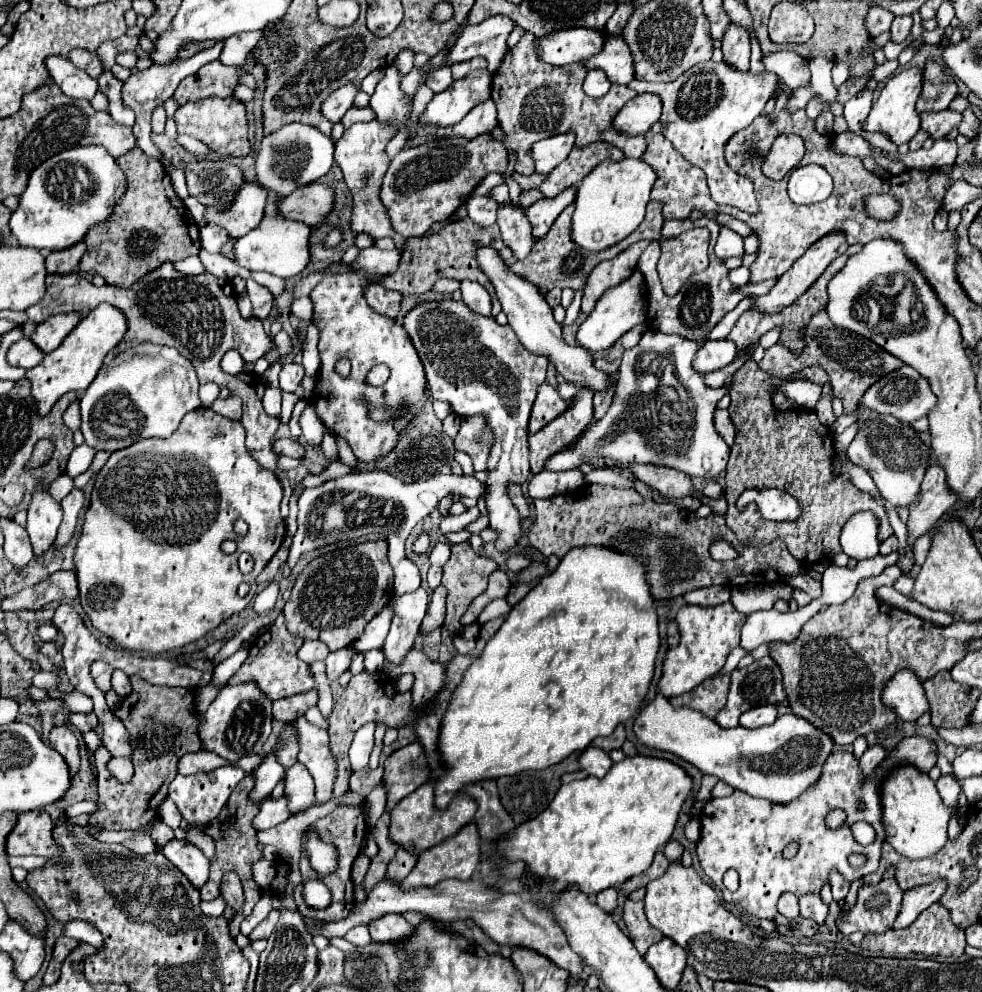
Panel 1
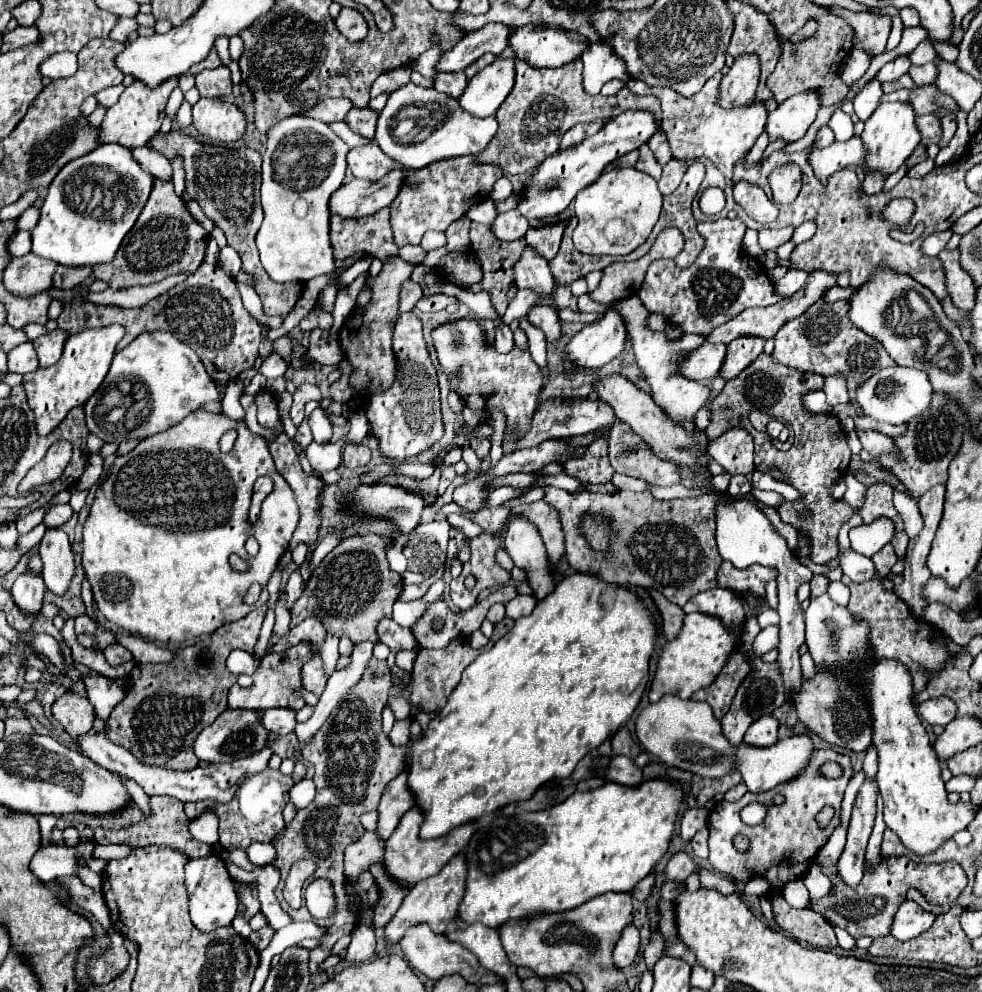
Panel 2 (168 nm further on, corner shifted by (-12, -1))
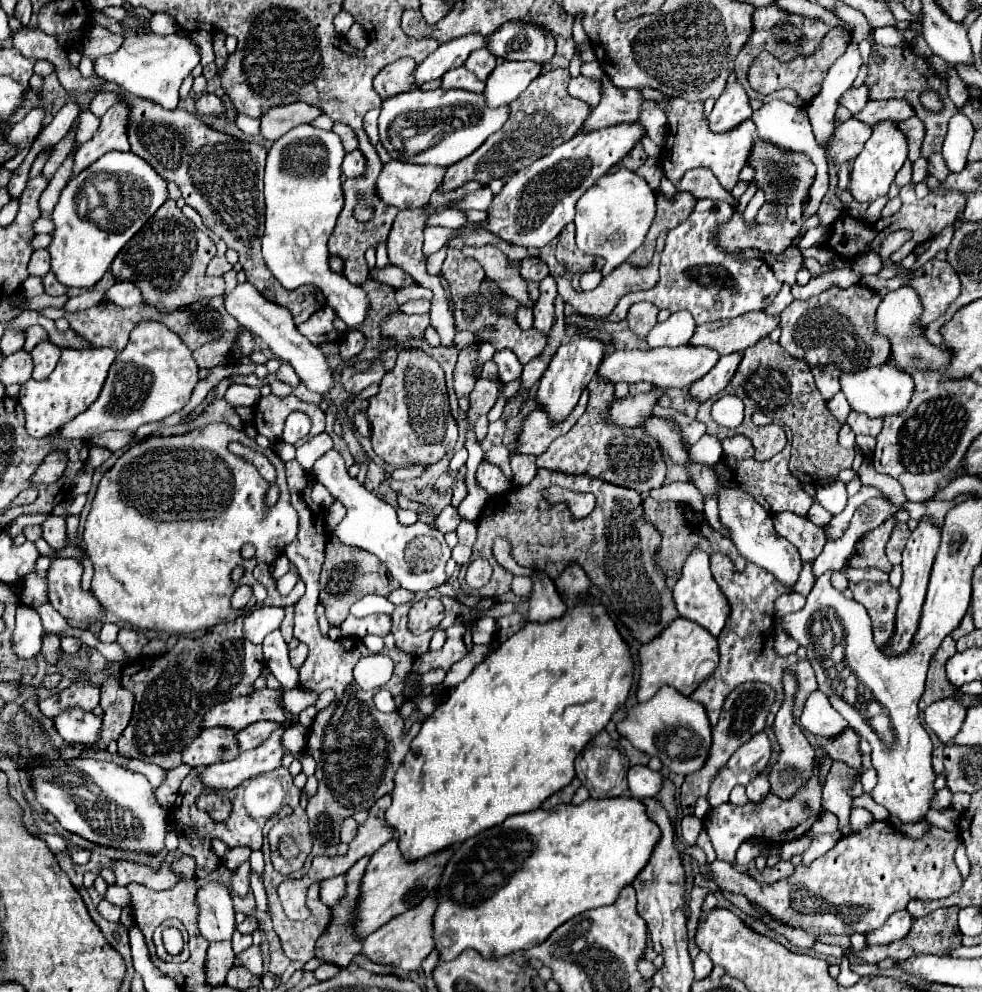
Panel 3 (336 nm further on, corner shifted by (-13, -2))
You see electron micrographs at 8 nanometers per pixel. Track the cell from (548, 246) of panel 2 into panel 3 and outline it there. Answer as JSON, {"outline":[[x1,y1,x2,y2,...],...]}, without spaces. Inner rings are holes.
{"outline":[[527,258,527,260,523,260,519,272,525,282,539,282,541,278,545,278,549,274,549,268,541,258]]}

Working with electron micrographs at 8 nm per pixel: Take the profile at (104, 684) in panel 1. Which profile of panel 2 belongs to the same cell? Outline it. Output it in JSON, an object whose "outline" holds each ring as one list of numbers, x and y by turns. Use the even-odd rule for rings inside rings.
{"outline":[[112,645,112,647,104,649,104,657,106,657,108,665,118,667,122,663,128,663,132,659,132,653,126,647,122,647,122,645]]}

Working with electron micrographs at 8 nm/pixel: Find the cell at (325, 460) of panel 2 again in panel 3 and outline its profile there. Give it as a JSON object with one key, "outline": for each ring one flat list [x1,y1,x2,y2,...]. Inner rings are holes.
{"outline":[[329,450,325,456,321,456,315,466,311,468,311,474,317,482,321,482,345,508,347,516,343,522,333,530,333,534,347,546,355,546,361,550,367,550,375,554,391,572,395,580,405,590,411,592,427,592,431,588,437,588,447,582,445,564,451,556,451,550,445,544,445,538,439,530,425,522,417,522,413,526,403,526,397,520,395,508,369,492,363,484,353,480,347,470,341,454,337,450],[413,542,413,548,411,548]]}

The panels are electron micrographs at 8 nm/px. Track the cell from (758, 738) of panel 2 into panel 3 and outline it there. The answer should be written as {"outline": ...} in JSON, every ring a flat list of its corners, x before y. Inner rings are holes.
{"outline":[[759,732,749,742,745,742,713,778,707,794,711,808,729,802,729,792,737,784,747,786,757,774,761,774,769,762,769,756,771,748,765,732]]}

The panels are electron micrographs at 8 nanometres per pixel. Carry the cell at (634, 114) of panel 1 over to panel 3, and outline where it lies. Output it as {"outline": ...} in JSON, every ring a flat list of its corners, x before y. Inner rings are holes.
{"outline":[[615,124,595,132,579,132,569,142,553,148,551,154,535,160,527,168,515,172,487,210,485,230,513,246,543,248,559,232,573,222,575,202,581,194,617,164,641,138,645,130,637,124]]}

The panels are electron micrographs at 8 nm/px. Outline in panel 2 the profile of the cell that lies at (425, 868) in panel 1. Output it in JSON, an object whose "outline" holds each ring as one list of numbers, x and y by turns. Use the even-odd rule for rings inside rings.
{"outline":[[458,853,458,857,452,857,452,861,448,861,448,865,444,865,444,869,440,869,440,873,428,877,428,881,420,881,420,885,416,885,416,889,410,889,406,893,400,909,396,911,392,921,386,925,384,937,390,943,398,943,404,937,406,929,416,923,428,923,434,933,444,933,448,923,456,917,456,905,460,905,460,897,464,895,464,877,466,875,468,875,468,869,464,865,464,853]]}

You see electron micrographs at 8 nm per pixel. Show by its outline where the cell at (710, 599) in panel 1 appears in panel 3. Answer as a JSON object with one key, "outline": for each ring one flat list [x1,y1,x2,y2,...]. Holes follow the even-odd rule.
{"outline":[[693,550,693,554,689,554,689,558,685,560,683,574,677,580,677,584,673,586,673,600,677,604,679,616,683,616,683,618,687,618,691,622,697,622,709,634,717,636,723,630,725,620,729,616,729,604,727,604,727,598,723,598,723,592,719,590,717,582,711,576,709,556,703,550]]}

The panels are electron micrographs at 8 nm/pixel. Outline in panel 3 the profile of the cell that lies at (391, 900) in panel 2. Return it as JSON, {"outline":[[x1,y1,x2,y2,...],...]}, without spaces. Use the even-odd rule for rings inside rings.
{"outline":[[368,857,361,858,346,872,346,895,339,904,331,908,333,918,329,930,323,934,321,940,317,940,315,956,327,964,347,968,351,960,361,952,361,940,353,936,351,922,359,898,361,880,369,860]]}

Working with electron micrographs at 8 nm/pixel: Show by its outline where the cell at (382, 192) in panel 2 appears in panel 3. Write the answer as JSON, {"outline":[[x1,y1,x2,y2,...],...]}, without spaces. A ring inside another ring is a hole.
{"outline":[[391,160,377,178,379,198,397,208,421,208,445,178,445,166,417,166]]}

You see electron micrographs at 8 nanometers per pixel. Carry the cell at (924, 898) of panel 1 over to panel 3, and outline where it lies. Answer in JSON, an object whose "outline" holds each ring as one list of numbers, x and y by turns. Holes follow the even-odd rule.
{"outline":[[901,910,901,912,895,912,893,916,889,916,889,920,873,930,873,934,867,934,865,940,867,944,891,944,899,938,905,938,905,934,911,930,911,916,909,912]]}

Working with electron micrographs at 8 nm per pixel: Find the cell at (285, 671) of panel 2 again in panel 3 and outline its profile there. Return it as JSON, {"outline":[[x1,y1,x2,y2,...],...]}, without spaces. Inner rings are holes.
{"outline":[[261,688,261,690,255,690,255,694,251,694,251,696,239,696,239,698,225,700,225,702,213,706,213,710,209,710,209,714,205,714,201,728,223,726,223,728,231,728,231,730,239,732,259,720,271,720,271,722,281,724,281,722,285,722,285,714,283,714,281,706,277,704,277,698,281,694,283,694,283,690]]}

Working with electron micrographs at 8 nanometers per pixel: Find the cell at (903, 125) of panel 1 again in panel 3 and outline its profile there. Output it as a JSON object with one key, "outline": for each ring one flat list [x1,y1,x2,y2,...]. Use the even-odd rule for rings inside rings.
{"outline":[[879,122,871,134,871,138,865,142,863,152,853,160,851,170,851,186,849,192,857,202,873,202,879,196,885,196,889,192,891,182,895,180,895,174,901,170,901,166,907,160,907,140,897,130,897,122]]}

